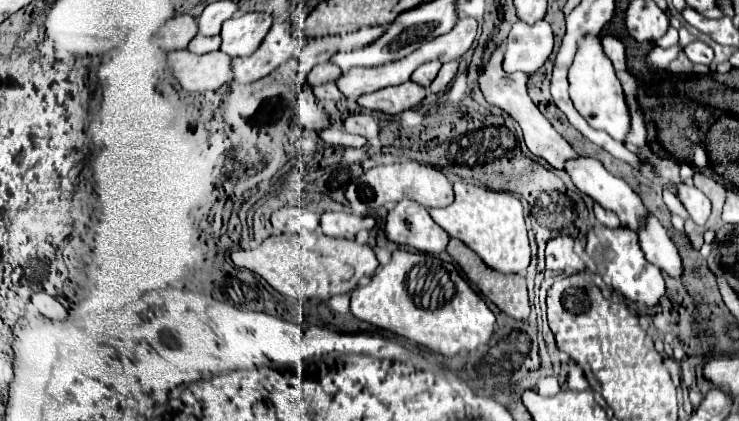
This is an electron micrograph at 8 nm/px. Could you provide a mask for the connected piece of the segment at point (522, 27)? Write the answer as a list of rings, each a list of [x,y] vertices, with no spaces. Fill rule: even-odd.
[[[546,20],[536,22],[534,26],[526,26],[524,22],[516,22],[508,34],[504,70],[506,72],[526,72],[532,74],[552,52],[552,30]]]

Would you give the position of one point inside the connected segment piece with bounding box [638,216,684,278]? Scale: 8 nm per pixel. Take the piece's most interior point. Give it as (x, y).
(658, 248)

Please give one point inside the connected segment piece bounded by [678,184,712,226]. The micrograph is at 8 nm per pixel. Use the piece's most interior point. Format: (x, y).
(699, 206)

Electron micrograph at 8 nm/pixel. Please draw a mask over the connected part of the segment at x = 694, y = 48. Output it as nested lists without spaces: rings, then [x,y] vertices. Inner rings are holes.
[[[700,40],[688,44],[688,46],[684,48],[684,52],[686,52],[686,56],[688,56],[692,62],[698,62],[698,64],[710,64],[710,62],[714,60],[714,50],[712,50],[708,44],[700,42]]]

